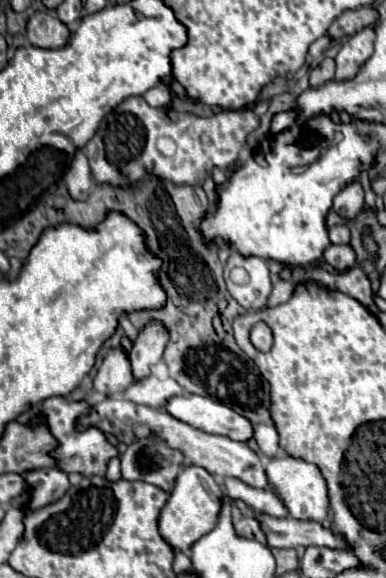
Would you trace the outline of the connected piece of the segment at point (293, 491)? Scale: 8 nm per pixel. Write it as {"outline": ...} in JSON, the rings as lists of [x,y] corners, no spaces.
{"outline":[[[283,456],[283,458],[271,458],[265,462],[265,472],[269,478],[271,488],[277,492],[279,498],[283,498],[289,514],[299,520],[325,520],[329,512],[329,494],[325,478],[321,476],[319,468],[311,462],[305,462],[301,458]]]}

